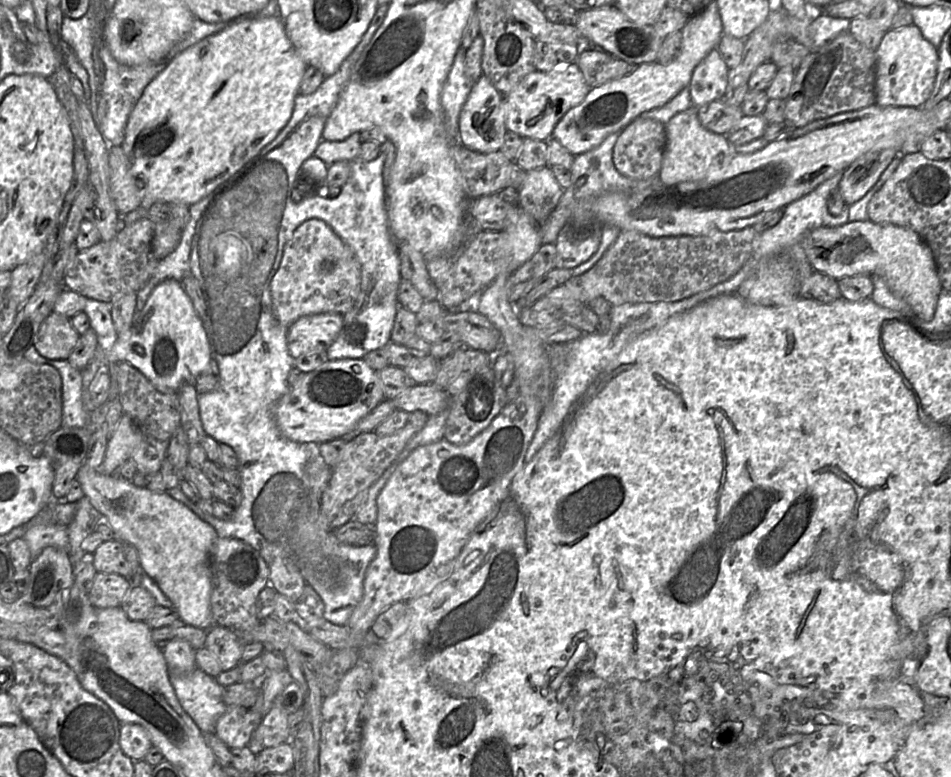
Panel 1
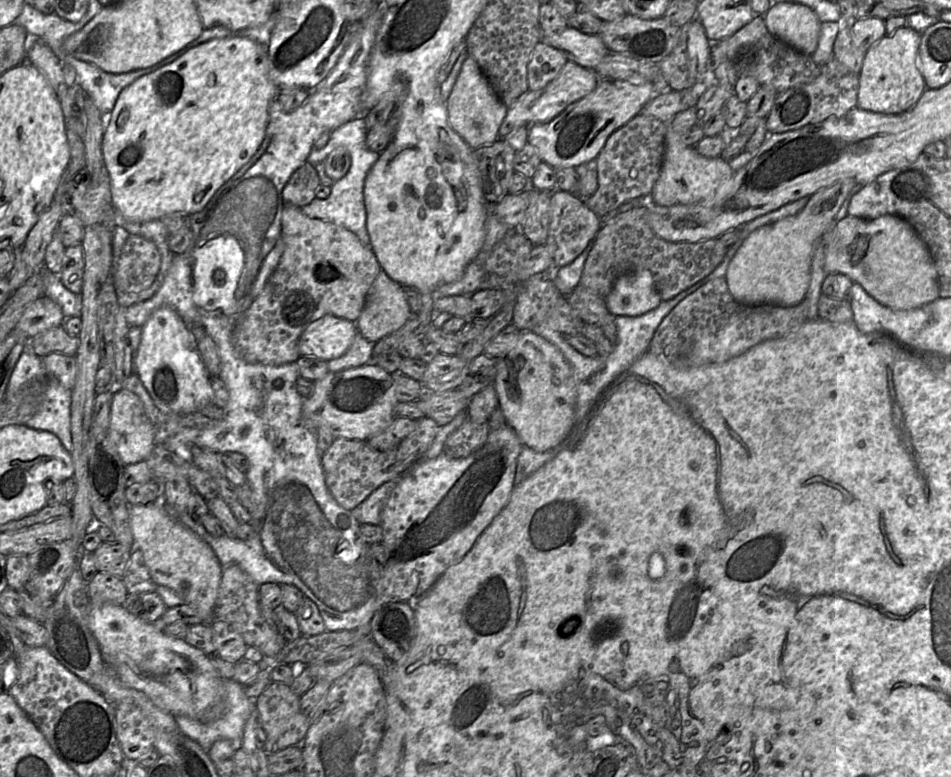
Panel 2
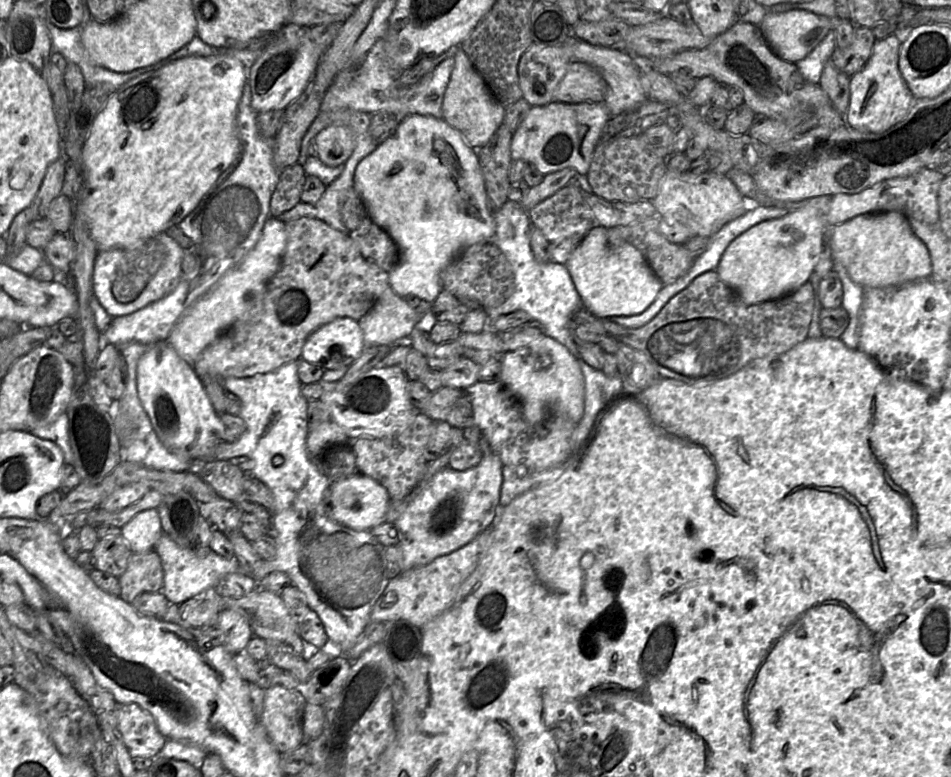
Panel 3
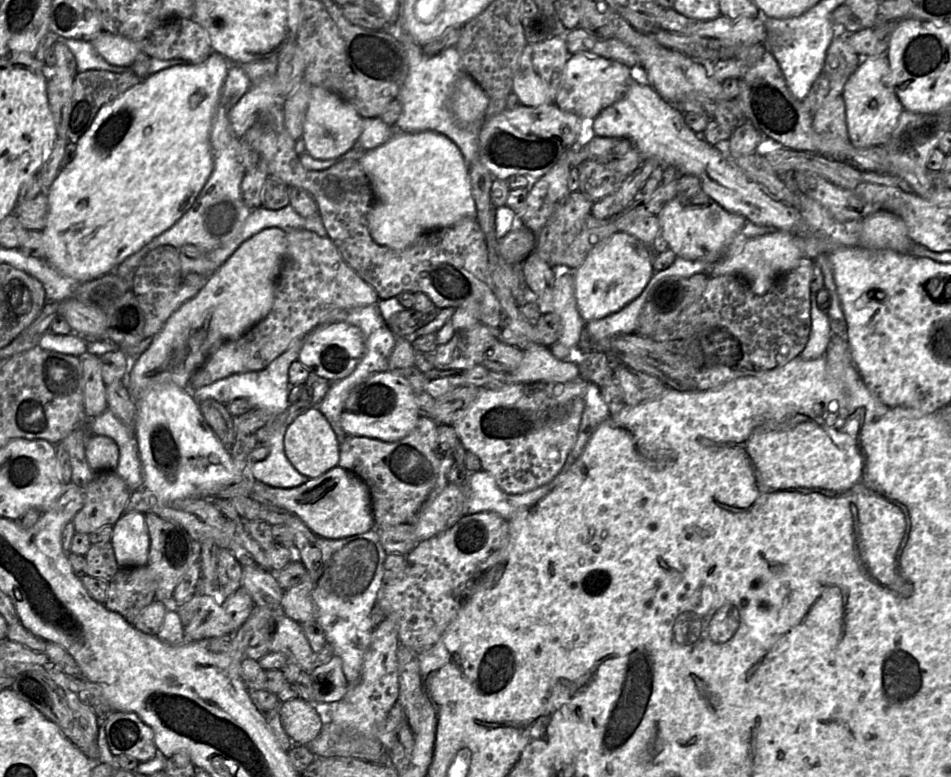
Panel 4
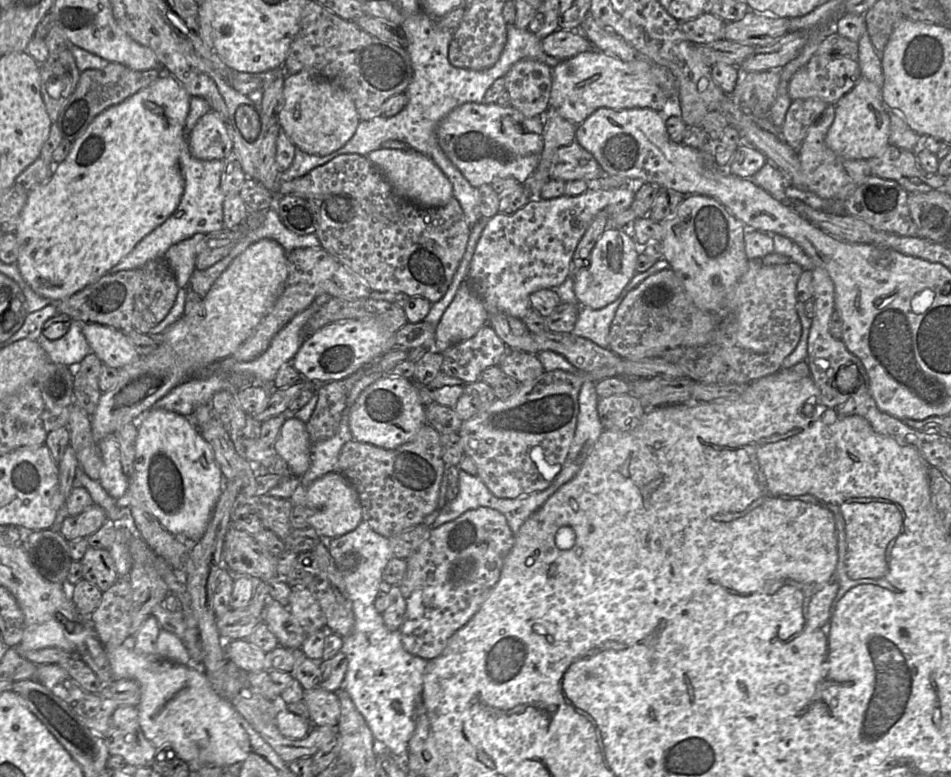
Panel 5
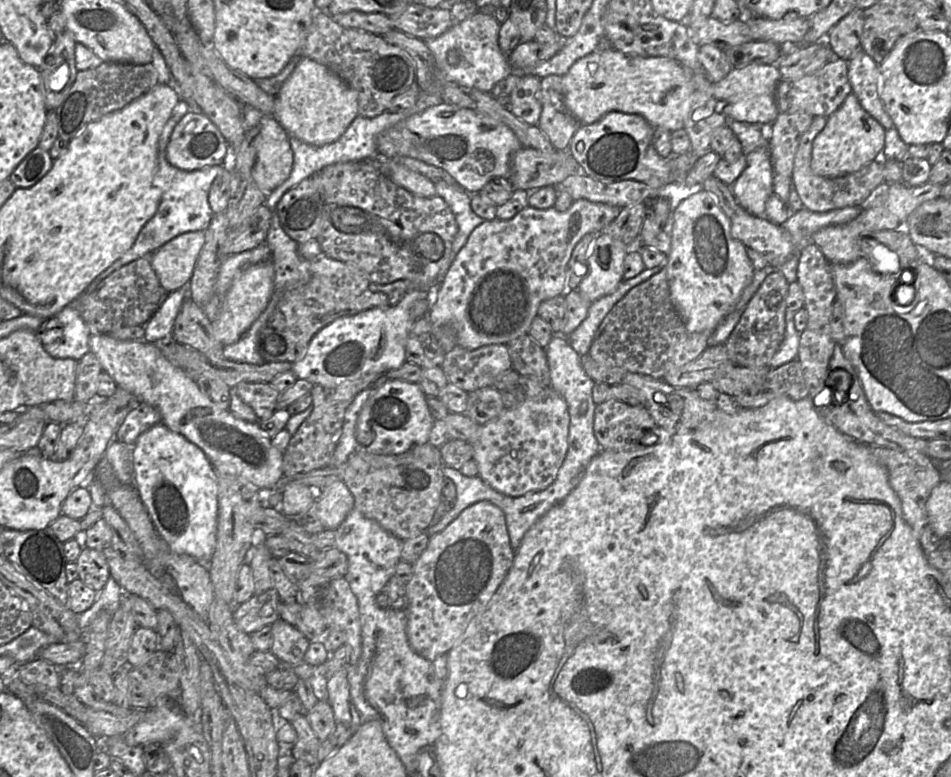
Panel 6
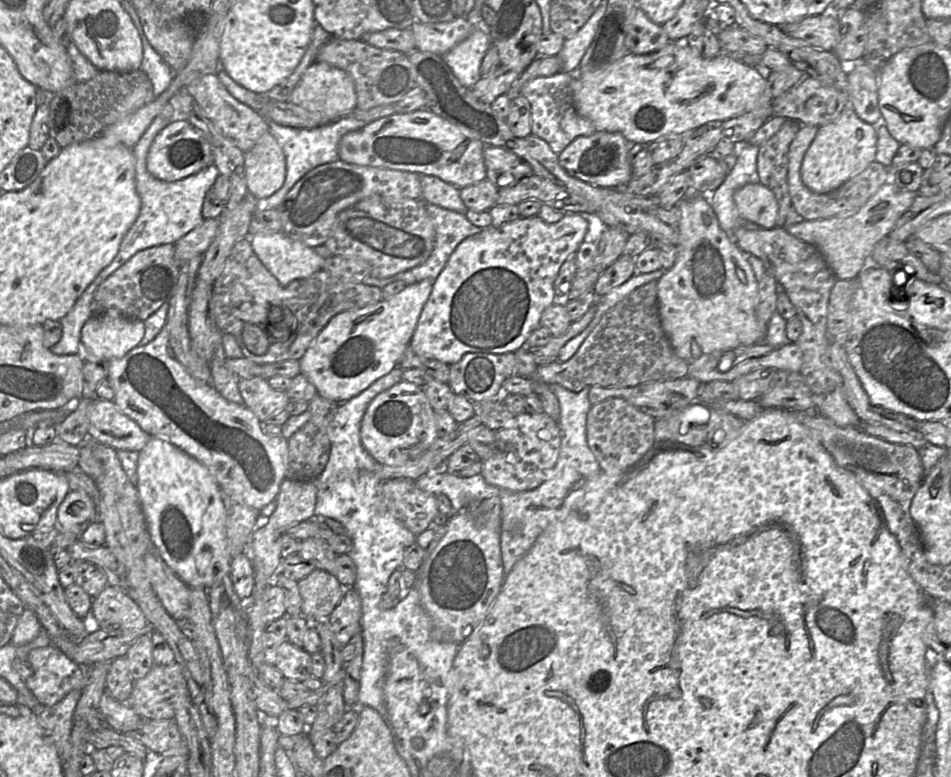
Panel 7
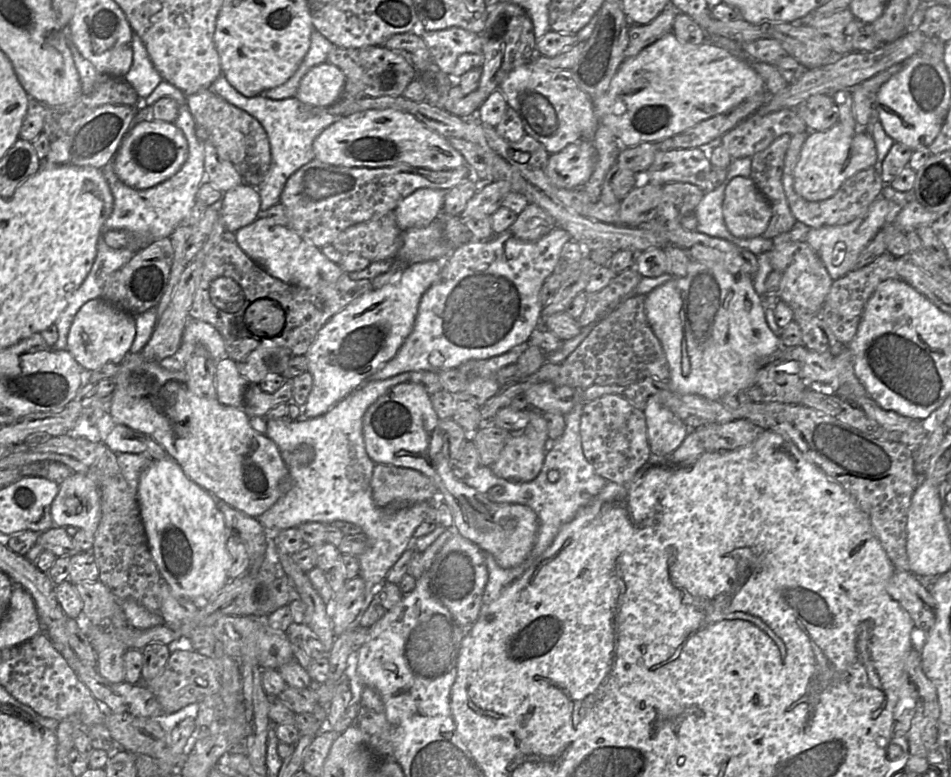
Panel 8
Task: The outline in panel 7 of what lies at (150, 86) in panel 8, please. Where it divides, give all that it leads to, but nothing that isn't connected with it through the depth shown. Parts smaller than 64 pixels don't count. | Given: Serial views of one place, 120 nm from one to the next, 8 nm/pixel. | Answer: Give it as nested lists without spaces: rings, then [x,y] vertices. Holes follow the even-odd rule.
[[[138,32],[143,45],[143,59],[140,69],[149,77],[155,96],[161,94],[170,84],[172,70],[148,42],[144,32]]]

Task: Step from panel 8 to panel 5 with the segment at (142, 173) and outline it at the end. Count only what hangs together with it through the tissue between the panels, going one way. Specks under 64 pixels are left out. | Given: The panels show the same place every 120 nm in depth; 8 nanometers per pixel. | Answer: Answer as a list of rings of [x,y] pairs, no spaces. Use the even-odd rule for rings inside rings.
[[[215,111],[204,114],[187,136],[189,150],[200,160],[224,160],[233,148],[227,125]]]

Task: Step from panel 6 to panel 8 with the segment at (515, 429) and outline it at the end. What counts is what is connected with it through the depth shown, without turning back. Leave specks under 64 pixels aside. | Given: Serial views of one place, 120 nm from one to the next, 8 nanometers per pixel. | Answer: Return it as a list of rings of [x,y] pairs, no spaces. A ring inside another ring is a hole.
[[[523,432],[511,433],[498,459],[490,466],[493,473],[515,482],[530,482],[540,473],[547,447],[529,439]]]

